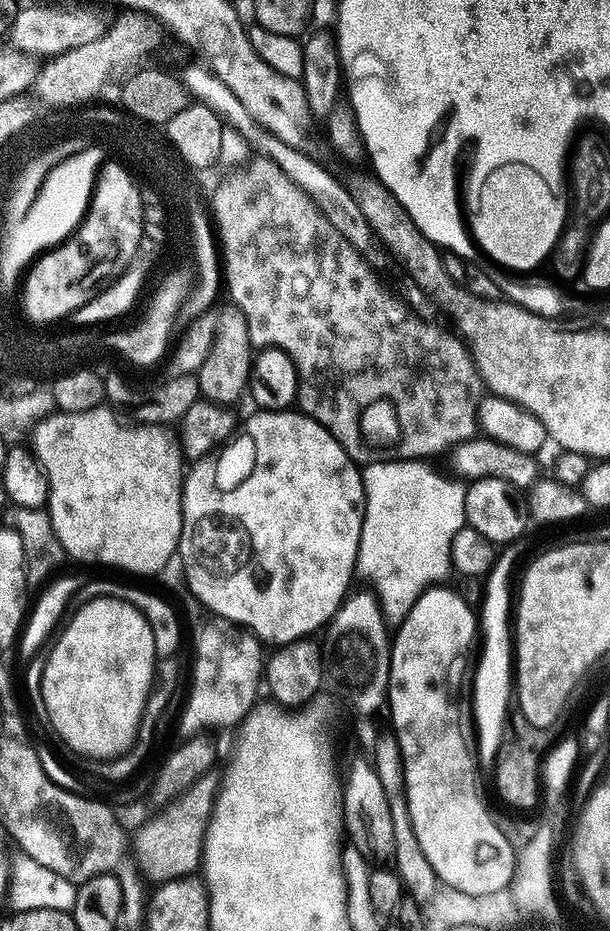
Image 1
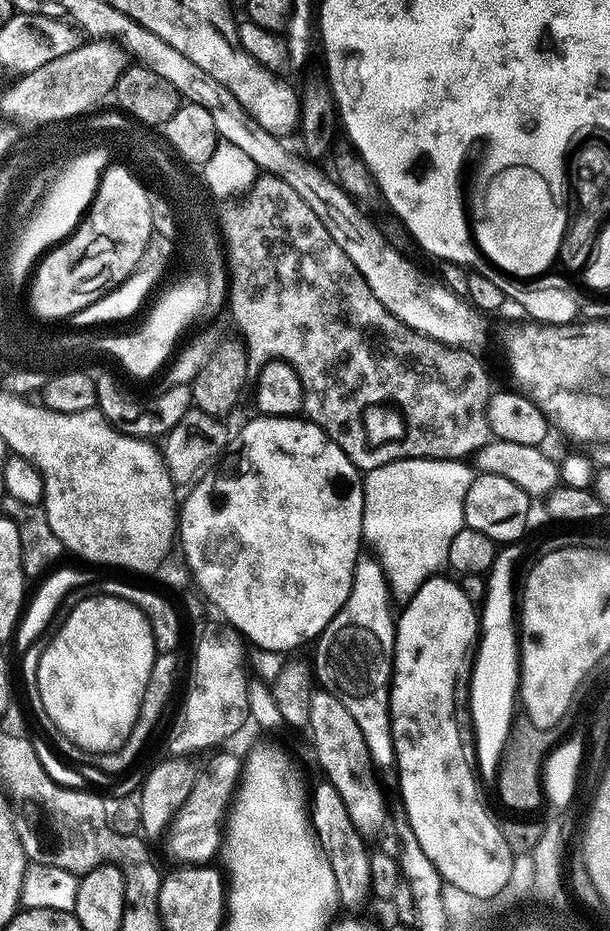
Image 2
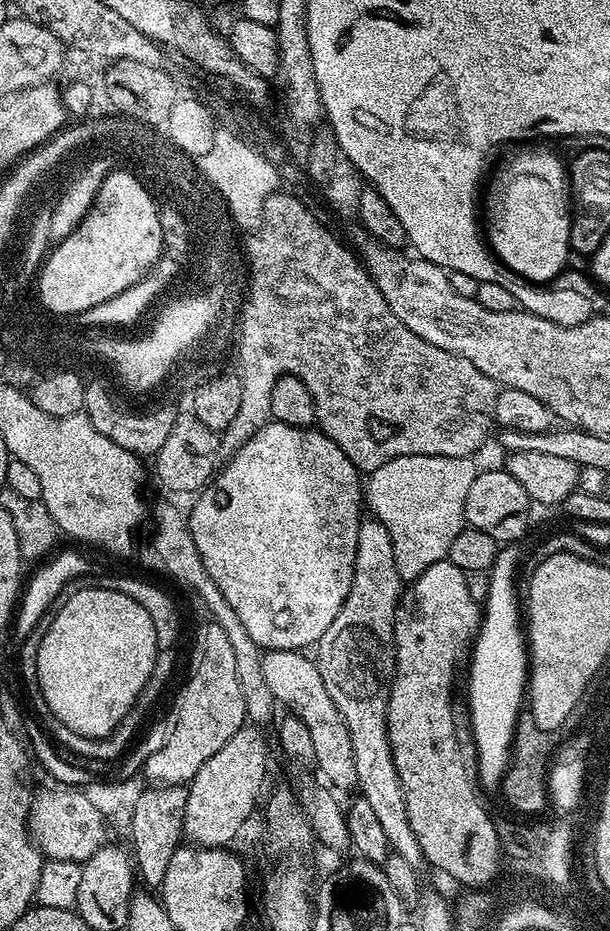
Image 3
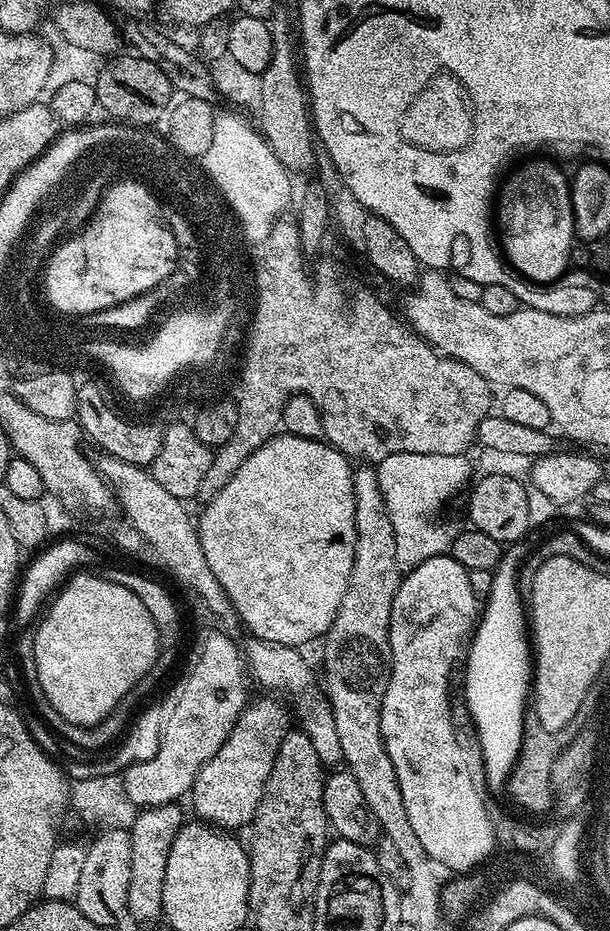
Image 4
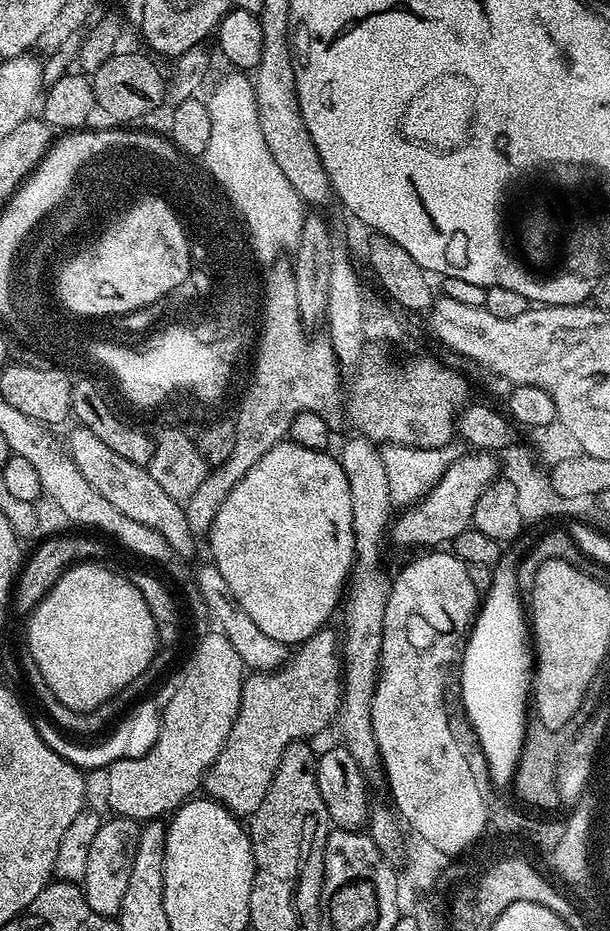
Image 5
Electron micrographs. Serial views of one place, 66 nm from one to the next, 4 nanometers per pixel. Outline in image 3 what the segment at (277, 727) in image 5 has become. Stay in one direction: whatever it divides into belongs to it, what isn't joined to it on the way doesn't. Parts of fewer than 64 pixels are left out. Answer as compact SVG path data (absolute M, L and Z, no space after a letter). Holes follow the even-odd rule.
M256 726L239 728L234 738L194 774L187 785L182 833L185 841L201 848L222 848L231 845L231 840L243 830L256 808L256 799L264 784L264 771L268 768L268 740L260 732Z

